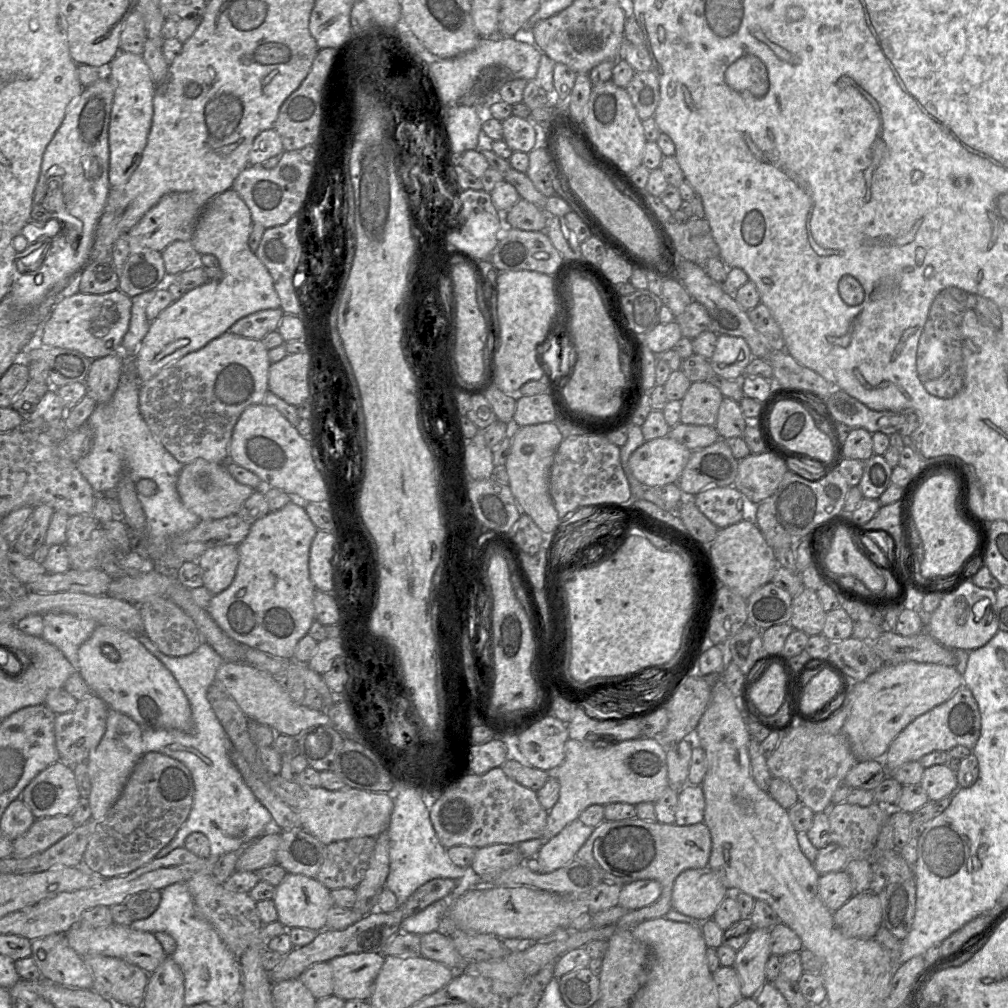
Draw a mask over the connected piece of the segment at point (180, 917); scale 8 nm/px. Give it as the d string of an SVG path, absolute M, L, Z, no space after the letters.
M176 882L162 889L161 901L154 913L147 918L134 920L130 927L152 932L156 939L159 932L166 932L174 938L176 950L171 956L184 974L185 1006L203 1002L224 1003L238 997L242 988L239 960L221 940L213 926L196 913L187 882Z

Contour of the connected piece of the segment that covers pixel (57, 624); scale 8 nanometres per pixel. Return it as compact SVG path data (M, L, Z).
M48 612L43 620L41 637L57 647L78 672L78 649L91 636L97 623L64 612Z

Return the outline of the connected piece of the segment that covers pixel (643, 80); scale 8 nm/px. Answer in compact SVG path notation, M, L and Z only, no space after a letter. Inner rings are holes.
M653 70L636 72L625 89L641 120L654 116L660 100L660 86Z

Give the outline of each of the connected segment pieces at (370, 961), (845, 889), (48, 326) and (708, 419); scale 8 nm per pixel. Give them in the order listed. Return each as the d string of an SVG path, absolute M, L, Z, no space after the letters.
M380 952L351 953L329 961L333 995L347 1000L369 1000L376 977L385 961Z
M845 870L822 874L819 878L819 896L832 912L837 911L852 896L852 881Z
M72 289L59 299L44 321L38 343L44 347L77 350L89 358L104 357L121 350L131 318L132 299L121 290L105 294L85 294Z
M708 381L691 383L681 400L680 422L715 426L723 398L721 391Z

